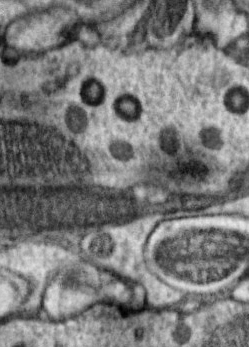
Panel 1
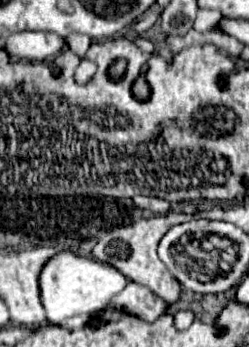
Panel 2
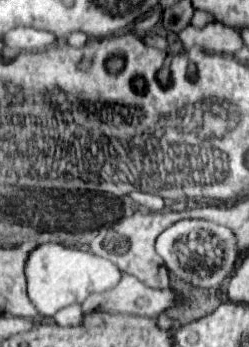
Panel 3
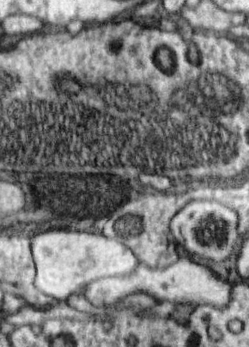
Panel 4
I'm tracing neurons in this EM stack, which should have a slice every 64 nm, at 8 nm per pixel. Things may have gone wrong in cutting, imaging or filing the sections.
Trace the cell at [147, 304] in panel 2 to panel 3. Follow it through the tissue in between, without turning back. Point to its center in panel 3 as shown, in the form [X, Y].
[131, 297]

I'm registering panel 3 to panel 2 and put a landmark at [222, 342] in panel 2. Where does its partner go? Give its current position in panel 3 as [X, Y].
[213, 340]

